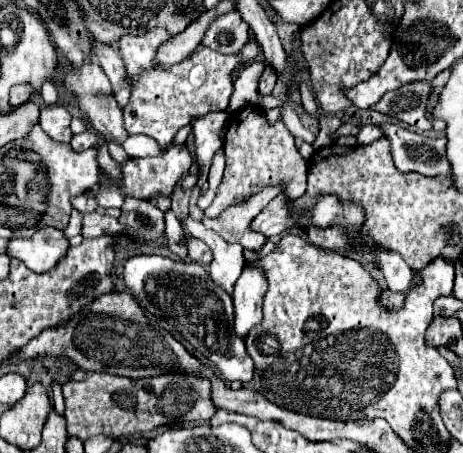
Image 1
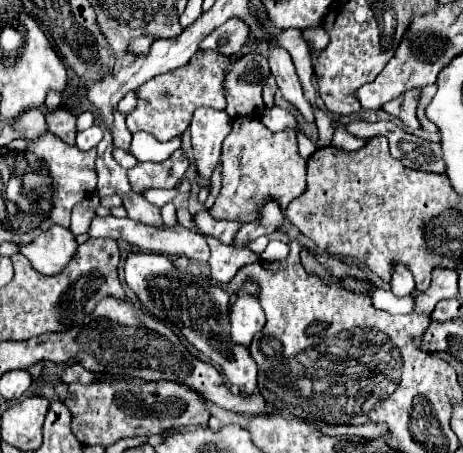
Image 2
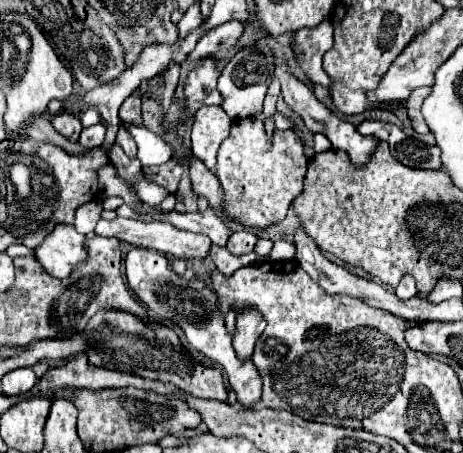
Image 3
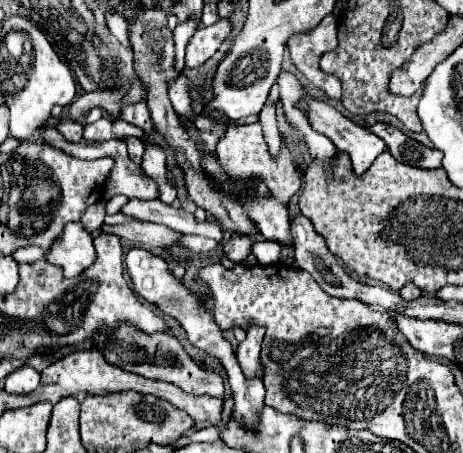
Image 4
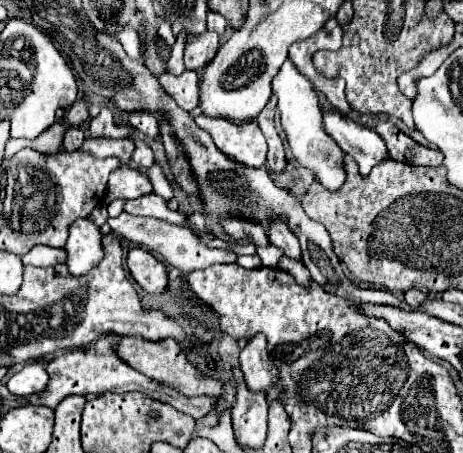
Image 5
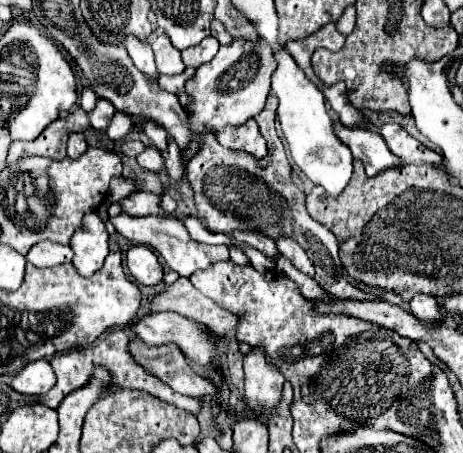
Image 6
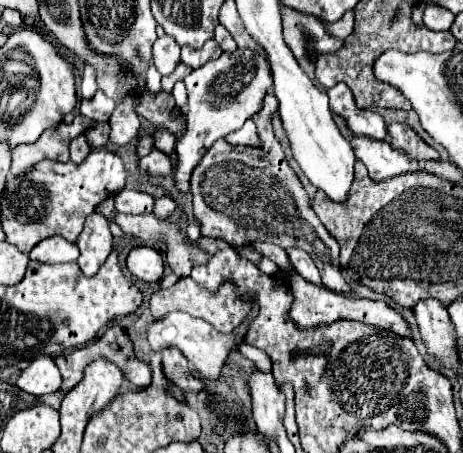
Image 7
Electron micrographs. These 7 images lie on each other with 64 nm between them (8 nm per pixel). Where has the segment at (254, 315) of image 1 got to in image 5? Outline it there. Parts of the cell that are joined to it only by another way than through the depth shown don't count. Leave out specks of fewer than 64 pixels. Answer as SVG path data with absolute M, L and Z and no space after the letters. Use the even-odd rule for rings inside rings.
M258 334L248 342L248 346L240 352L240 370L244 374L244 382L252 392L264 392L276 388L278 384L278 368L272 364L266 338Z

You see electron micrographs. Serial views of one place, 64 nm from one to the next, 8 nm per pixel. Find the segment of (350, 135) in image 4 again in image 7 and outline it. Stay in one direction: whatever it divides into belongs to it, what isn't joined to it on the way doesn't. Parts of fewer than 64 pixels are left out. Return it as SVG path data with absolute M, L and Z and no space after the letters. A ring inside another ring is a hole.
M356 136L352 140L352 146L354 146L356 158L364 162L372 180L386 180L392 176L402 176L402 172L422 172L416 160L408 160L408 156L392 148L388 142Z

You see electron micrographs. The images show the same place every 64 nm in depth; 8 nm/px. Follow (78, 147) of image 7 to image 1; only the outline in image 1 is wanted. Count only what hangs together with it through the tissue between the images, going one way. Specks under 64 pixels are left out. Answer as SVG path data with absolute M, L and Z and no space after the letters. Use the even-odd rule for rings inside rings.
M46 106L40 112L40 126L52 140L68 144L72 140L70 122L72 122L72 116L62 106Z

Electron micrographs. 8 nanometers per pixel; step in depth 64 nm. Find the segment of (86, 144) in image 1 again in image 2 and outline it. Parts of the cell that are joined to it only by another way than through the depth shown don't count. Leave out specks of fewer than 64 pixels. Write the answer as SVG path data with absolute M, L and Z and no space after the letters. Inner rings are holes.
M92 126L92 128L84 130L84 132L78 132L78 136L76 136L76 146L78 146L80 150L90 150L90 148L98 146L100 140L102 140L102 128L100 128L100 126Z

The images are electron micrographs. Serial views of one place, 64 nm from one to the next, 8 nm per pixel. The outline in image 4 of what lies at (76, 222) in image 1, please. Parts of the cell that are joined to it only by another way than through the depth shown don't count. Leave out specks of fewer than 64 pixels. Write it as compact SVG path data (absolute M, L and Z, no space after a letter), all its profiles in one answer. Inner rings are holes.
M96 202L96 204L92 204L90 208L86 208L86 212L84 212L84 216L82 216L80 222L84 224L86 230L94 232L94 230L98 230L98 228L104 224L104 218L106 218L104 204L102 204L102 202Z

